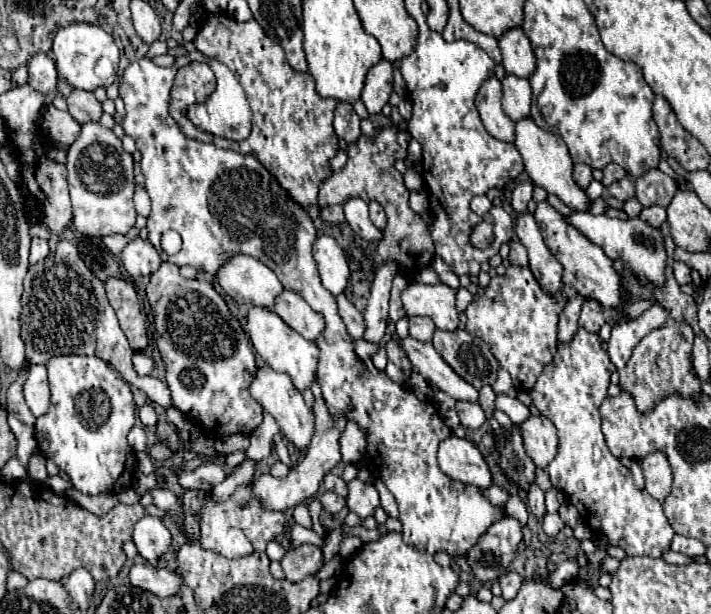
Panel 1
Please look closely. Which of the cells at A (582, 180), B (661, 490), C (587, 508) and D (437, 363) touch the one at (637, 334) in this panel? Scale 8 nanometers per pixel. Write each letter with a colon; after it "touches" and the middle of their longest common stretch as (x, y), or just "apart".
A: apart
B: apart
C: touches (608, 357)
D: apart

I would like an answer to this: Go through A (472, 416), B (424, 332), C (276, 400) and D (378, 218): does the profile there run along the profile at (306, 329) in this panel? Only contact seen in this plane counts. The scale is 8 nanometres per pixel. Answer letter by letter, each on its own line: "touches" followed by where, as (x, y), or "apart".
A: apart
B: apart
C: apart
D: apart

